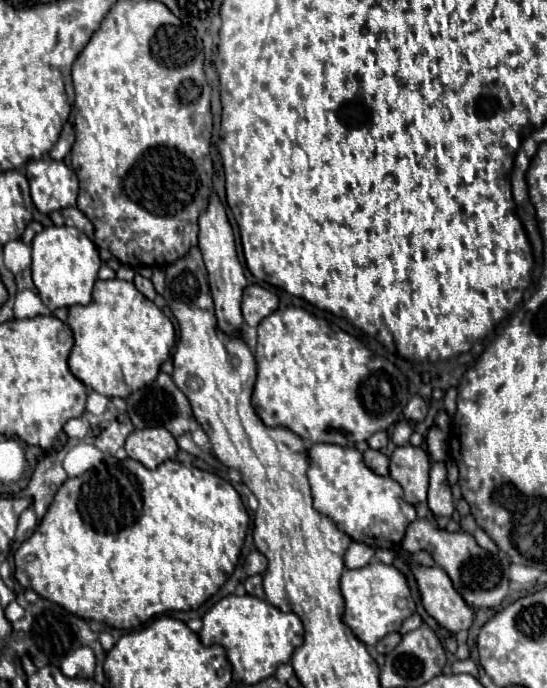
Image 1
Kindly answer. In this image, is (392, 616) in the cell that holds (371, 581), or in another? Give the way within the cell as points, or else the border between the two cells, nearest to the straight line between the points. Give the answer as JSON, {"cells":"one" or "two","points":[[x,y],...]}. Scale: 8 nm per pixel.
{"cells":"one","points":[[388,598]]}

